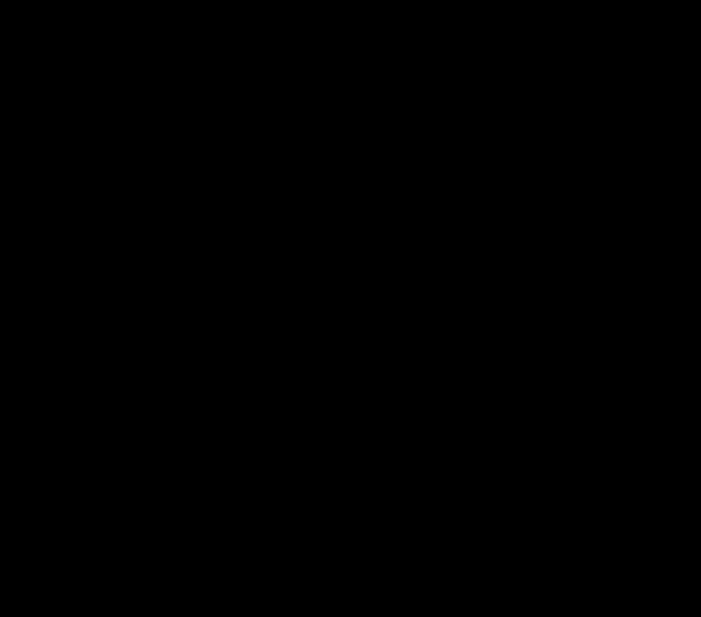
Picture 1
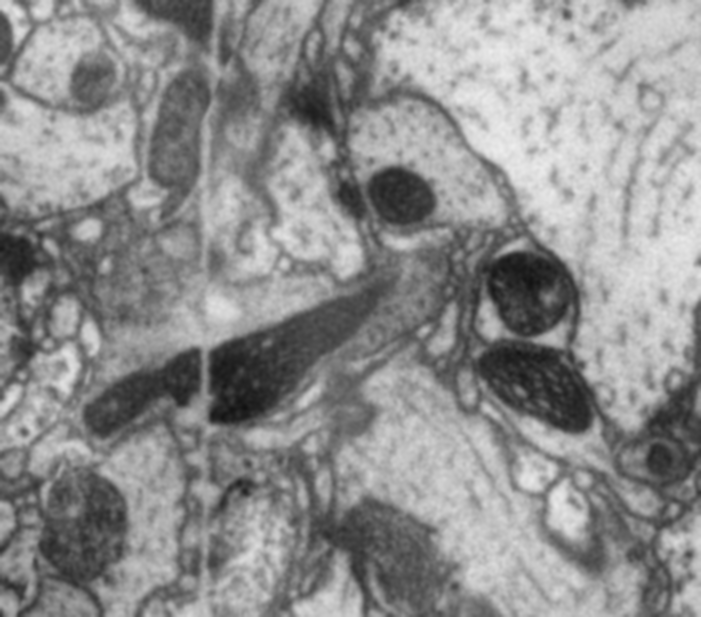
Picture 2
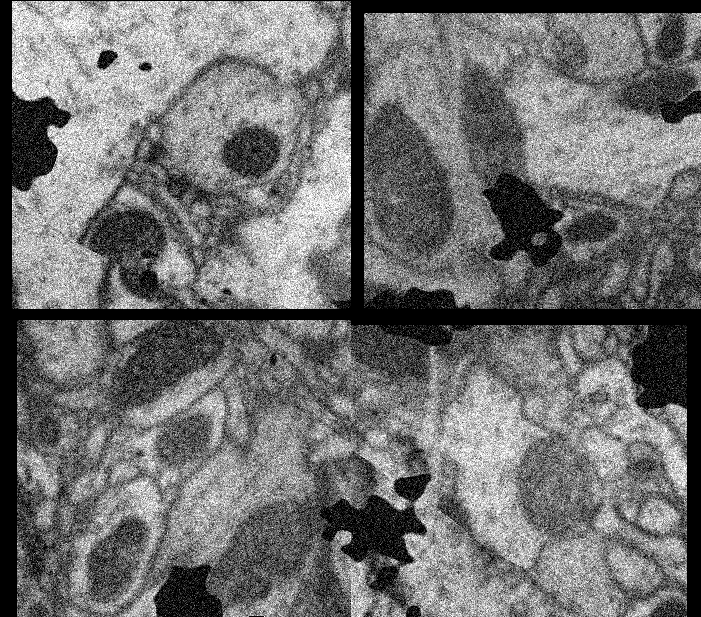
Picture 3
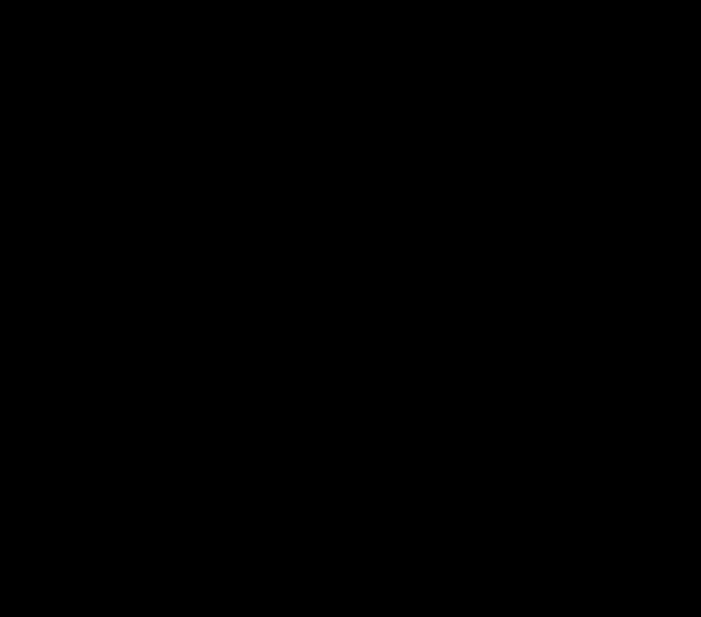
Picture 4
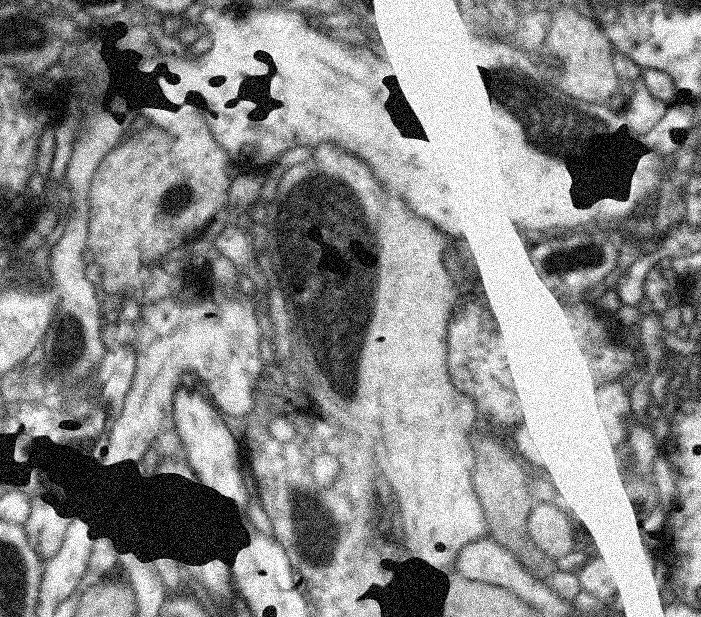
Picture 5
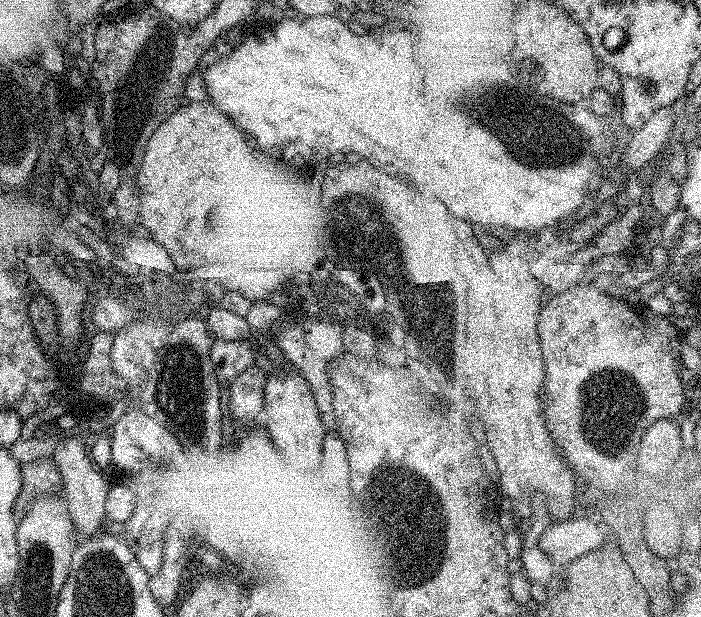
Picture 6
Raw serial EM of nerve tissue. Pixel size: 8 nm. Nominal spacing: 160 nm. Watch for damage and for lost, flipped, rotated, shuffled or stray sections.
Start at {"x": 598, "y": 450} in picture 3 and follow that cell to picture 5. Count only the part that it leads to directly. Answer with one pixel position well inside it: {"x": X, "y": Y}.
{"x": 551, "y": 527}

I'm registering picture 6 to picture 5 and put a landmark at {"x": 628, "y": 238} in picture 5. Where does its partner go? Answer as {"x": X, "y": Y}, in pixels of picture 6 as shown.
{"x": 617, "y": 243}

